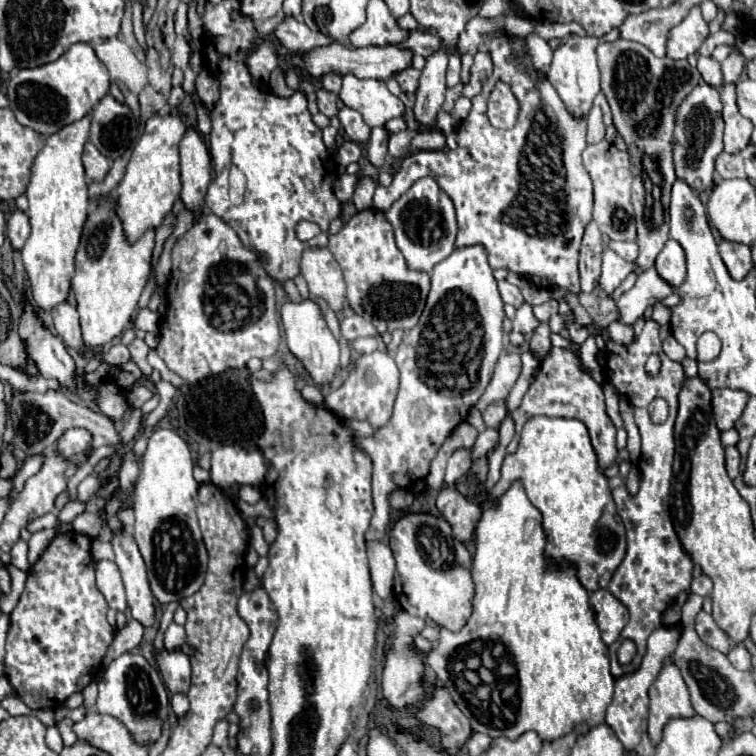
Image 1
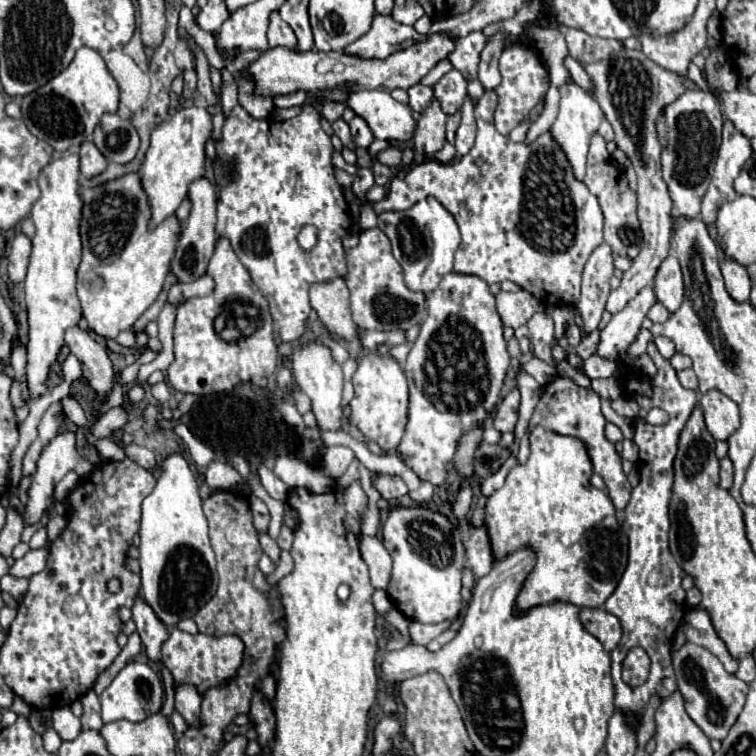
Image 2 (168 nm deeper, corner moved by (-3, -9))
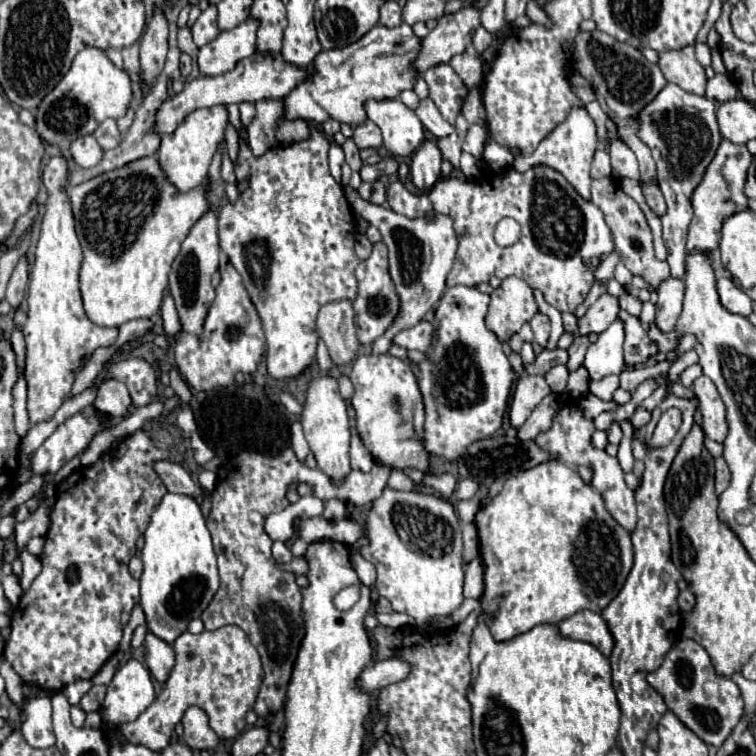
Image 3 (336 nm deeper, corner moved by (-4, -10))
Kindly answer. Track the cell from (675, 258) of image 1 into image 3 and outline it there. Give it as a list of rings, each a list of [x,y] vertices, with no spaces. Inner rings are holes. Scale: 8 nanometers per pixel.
[[[667,278],[667,282],[663,282],[663,286],[659,286],[655,326],[661,332],[673,332],[677,318],[681,314],[683,292],[685,292],[685,284],[683,284],[683,280],[677,280],[677,278]]]

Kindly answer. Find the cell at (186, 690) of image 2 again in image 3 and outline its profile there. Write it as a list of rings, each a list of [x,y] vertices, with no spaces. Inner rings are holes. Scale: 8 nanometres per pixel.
[[[189,708],[183,716],[183,740],[189,748],[197,748],[197,750],[213,750],[219,744],[217,734],[209,728],[209,718],[201,708]]]

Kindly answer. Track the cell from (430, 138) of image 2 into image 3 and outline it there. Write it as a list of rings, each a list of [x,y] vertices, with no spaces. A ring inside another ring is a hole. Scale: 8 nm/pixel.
[[[425,140],[411,158],[411,182],[427,192],[439,180],[441,170],[441,152],[433,140]]]

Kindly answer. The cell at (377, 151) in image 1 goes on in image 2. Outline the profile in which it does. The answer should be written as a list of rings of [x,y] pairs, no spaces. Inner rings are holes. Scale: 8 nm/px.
[[[374,161],[372,171],[374,171],[374,177],[376,177],[376,183],[378,185],[388,185],[388,181],[392,179],[392,171],[390,171],[388,165],[382,165],[382,163]]]

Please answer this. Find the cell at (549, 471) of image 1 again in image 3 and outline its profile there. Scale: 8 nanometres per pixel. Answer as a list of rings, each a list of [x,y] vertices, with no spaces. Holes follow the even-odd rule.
[[[553,458],[545,464],[539,464],[531,470],[525,470],[523,474],[517,474],[515,478],[507,478],[503,490],[491,500],[491,504],[483,506],[477,514],[475,514],[475,526],[477,526],[477,536],[479,536],[479,554],[481,554],[481,562],[485,568],[485,592],[481,596],[481,612],[491,616],[493,622],[489,624],[491,636],[495,638],[495,642],[505,642],[511,640],[523,632],[529,632],[531,628],[539,626],[539,624],[557,624],[563,618],[569,618],[571,614],[579,612],[579,610],[593,610],[593,612],[601,612],[613,598],[615,594],[619,594],[619,590],[623,588],[623,582],[631,570],[631,536],[629,532],[625,532],[607,512],[603,498],[597,490],[593,490],[591,486],[587,486],[581,476],[569,468],[565,462],[559,462],[559,458]]]

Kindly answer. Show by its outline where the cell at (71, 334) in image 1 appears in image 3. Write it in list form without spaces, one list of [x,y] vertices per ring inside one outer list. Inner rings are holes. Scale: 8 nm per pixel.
[[[107,380],[99,386],[95,404],[93,404],[99,412],[105,412],[109,416],[113,416],[113,420],[123,420],[125,416],[131,414],[131,396],[127,386],[123,386],[123,382],[115,382],[115,380]]]

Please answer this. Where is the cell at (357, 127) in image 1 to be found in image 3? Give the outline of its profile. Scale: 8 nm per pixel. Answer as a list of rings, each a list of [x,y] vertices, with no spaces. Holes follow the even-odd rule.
[[[365,120],[361,126],[355,128],[353,140],[359,148],[375,148],[379,150],[383,146],[383,138],[381,138],[381,130],[379,126],[375,126],[371,120]]]

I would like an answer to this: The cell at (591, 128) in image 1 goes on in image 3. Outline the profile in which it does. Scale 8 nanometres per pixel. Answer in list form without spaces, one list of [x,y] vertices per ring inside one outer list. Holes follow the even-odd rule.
[[[603,150],[595,152],[593,158],[593,168],[591,168],[591,178],[605,178],[611,176],[611,164],[609,164],[609,154]]]

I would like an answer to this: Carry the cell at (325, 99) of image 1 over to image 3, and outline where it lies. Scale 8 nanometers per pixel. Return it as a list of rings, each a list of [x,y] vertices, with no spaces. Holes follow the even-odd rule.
[[[351,138],[343,144],[343,152],[345,152],[345,162],[351,166],[351,170],[359,172],[361,166],[363,166],[363,162],[361,162],[361,158],[359,158],[359,148],[355,146],[355,142],[353,142]]]

